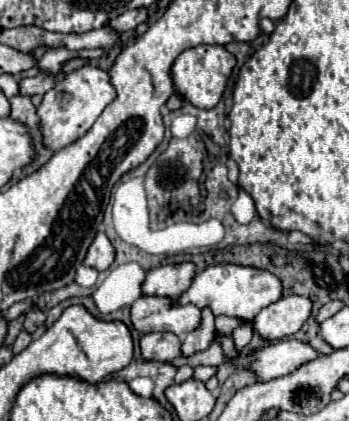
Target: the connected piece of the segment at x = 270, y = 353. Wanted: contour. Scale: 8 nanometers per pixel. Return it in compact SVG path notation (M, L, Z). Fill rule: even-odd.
M215 333L215 341L221 345L227 363L233 363L235 367L243 367L243 369L255 373L257 381L261 381L261 383L289 375L291 371L299 369L303 363L309 363L309 361L321 357L321 353L317 349L313 349L309 343L303 343L299 339L275 341L275 343L263 345L259 349L253 349L247 355L239 353L235 349L231 335Z

